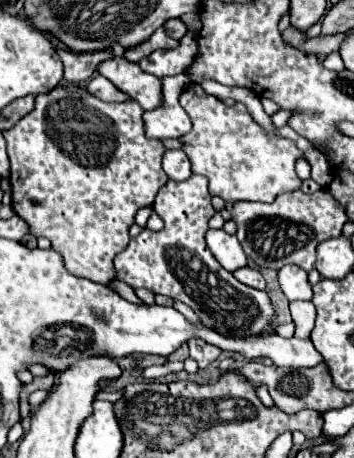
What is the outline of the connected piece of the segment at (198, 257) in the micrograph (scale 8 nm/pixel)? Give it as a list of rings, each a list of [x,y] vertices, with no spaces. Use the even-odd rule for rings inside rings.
[[[192,174],[184,182],[168,180],[154,200],[154,212],[164,220],[164,228],[160,232],[144,228],[114,258],[118,280],[132,288],[148,288],[154,294],[164,294],[188,304],[202,324],[224,336],[262,334],[268,330],[268,324],[274,322],[272,302],[266,292],[238,282],[208,250],[204,236],[208,220],[214,216],[210,200],[206,176]]]

